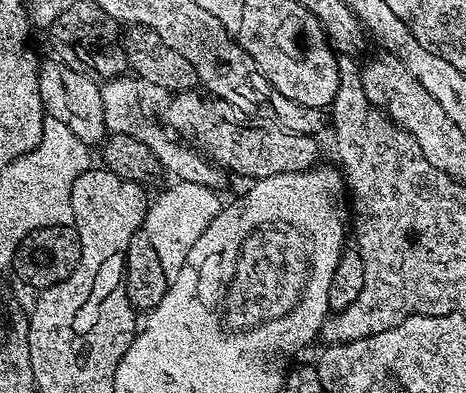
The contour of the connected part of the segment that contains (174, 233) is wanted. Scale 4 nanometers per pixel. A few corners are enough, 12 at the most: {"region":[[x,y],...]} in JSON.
{"region":[[181,181],[148,203],[167,280],[215,210],[211,188]]}

